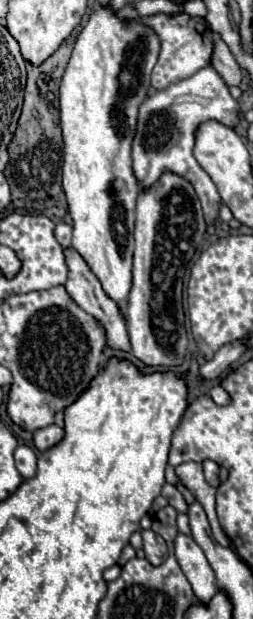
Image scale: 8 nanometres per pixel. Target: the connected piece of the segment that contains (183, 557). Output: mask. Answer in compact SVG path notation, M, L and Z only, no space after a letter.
M178 533L174 541L174 553L178 559L178 565L182 567L184 575L188 577L196 597L206 603L216 593L216 577L214 571L204 555L204 551L196 545L196 541L190 535Z

